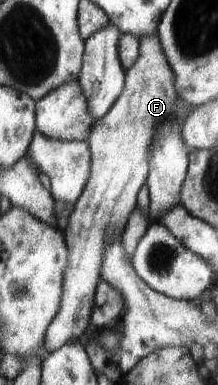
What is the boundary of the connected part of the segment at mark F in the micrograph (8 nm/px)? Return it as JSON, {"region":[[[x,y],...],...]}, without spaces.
{"region":[[[157,33],[140,36],[139,54],[135,64],[126,71],[125,88],[121,96],[114,102],[105,117],[100,118],[93,126],[93,132],[87,137],[90,150],[90,175],[81,193],[74,202],[74,207],[68,225],[64,232],[65,239],[70,250],[68,266],[64,275],[64,294],[61,302],[61,310],[46,330],[45,342],[50,354],[63,348],[67,343],[80,339],[85,332],[90,318],[93,316],[94,298],[97,296],[98,282],[101,280],[102,258],[104,250],[125,229],[126,222],[137,208],[137,192],[148,180],[152,145],[161,128],[176,127],[181,131],[185,119],[194,112],[195,106],[184,101],[176,91],[176,76],[168,62],[168,56],[164,51],[163,42]]]}

